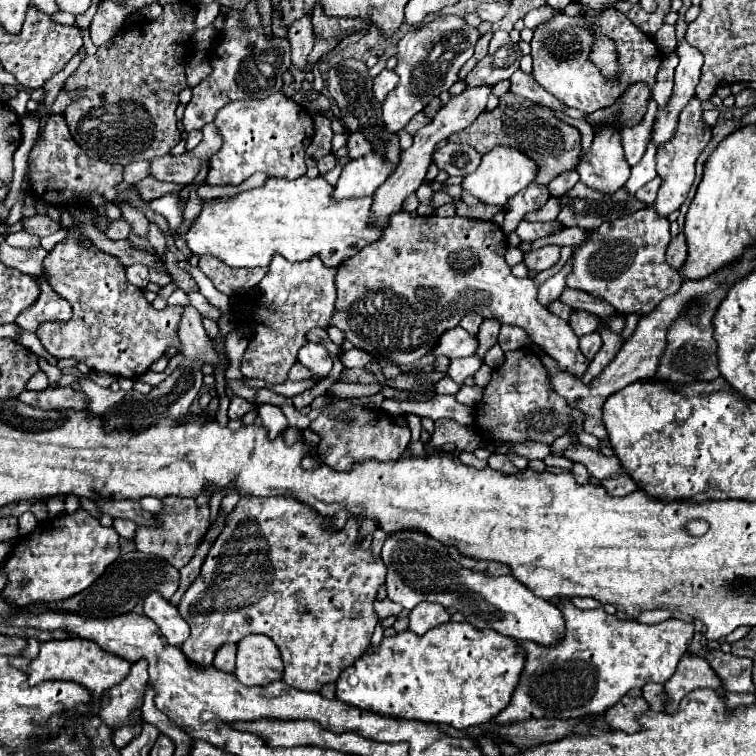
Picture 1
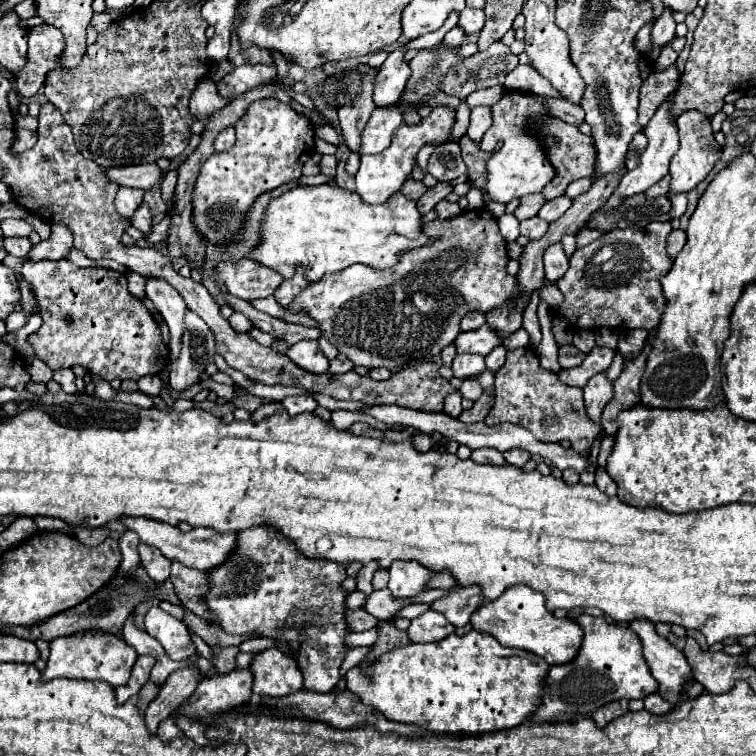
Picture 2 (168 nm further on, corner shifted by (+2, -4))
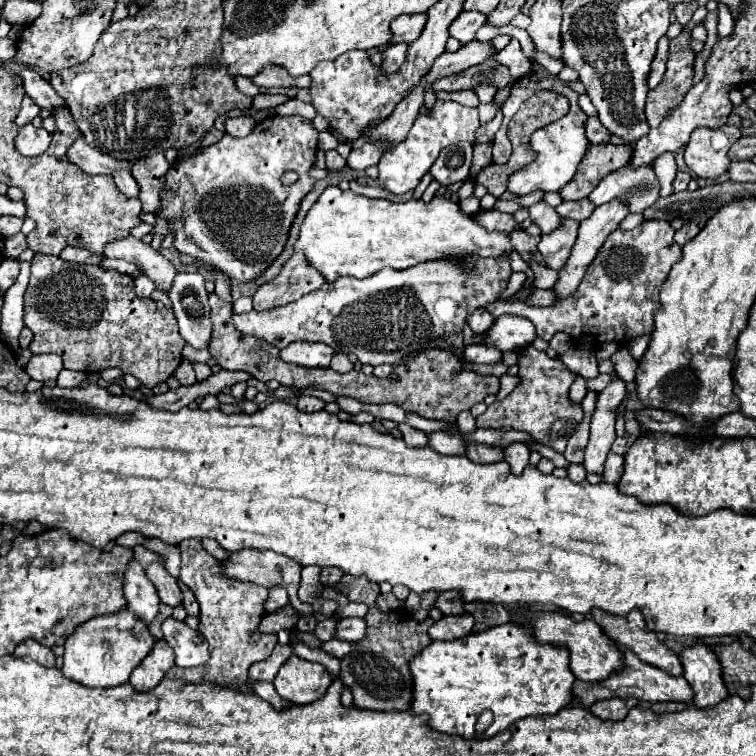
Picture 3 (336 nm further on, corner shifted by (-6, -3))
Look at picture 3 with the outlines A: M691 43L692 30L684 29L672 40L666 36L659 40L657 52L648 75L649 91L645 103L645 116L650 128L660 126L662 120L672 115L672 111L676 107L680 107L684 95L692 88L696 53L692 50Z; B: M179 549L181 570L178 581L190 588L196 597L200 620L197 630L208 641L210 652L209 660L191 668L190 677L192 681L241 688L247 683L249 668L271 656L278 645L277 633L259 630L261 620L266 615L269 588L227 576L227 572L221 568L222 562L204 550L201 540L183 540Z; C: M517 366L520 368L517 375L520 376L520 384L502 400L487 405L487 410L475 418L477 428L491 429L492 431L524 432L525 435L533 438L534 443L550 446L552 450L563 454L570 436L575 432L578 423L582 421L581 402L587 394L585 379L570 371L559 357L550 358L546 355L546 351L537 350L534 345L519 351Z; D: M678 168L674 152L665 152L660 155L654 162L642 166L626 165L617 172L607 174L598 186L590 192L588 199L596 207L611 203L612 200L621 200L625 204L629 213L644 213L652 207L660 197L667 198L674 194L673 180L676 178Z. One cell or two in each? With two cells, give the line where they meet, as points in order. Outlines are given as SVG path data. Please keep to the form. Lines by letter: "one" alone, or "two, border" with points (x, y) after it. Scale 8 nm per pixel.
A: two, border (670, 40), (662, 79), (656, 87), (649, 90)
B: one
C: two, border (577, 375), (568, 390), (568, 396), (580, 405)
D: two, border (652, 163), (658, 180), (661, 196)

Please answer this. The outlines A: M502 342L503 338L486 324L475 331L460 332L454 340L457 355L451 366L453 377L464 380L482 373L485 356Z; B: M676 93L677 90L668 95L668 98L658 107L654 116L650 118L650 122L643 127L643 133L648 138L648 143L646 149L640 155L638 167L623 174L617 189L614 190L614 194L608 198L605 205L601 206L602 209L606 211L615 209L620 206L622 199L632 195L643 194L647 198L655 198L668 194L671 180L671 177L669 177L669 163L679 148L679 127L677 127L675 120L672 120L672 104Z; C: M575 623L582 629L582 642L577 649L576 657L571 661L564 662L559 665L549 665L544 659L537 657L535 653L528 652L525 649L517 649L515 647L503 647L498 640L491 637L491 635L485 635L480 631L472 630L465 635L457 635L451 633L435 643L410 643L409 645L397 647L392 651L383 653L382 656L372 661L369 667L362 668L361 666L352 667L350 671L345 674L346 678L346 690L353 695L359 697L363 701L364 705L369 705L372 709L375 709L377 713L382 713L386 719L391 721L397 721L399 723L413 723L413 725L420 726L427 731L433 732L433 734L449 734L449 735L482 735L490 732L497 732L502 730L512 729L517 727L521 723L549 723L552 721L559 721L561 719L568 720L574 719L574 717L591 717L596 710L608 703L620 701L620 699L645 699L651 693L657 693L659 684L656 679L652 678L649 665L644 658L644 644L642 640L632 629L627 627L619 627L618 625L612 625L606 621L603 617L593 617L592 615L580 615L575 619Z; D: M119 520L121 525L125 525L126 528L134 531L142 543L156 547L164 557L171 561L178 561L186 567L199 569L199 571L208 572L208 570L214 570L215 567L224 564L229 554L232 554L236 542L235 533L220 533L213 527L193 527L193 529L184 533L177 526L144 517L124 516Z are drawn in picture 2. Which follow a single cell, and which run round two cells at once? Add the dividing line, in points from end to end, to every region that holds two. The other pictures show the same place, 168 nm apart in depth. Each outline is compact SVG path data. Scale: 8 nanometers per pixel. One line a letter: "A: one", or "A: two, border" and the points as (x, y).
A: two, border (457, 355), (461, 353), (474, 353), (484, 356)
B: two, border (668, 174), (662, 176), (642, 193)
C: two, border (549, 665), (540, 684), (540, 702), (526, 720)
D: one

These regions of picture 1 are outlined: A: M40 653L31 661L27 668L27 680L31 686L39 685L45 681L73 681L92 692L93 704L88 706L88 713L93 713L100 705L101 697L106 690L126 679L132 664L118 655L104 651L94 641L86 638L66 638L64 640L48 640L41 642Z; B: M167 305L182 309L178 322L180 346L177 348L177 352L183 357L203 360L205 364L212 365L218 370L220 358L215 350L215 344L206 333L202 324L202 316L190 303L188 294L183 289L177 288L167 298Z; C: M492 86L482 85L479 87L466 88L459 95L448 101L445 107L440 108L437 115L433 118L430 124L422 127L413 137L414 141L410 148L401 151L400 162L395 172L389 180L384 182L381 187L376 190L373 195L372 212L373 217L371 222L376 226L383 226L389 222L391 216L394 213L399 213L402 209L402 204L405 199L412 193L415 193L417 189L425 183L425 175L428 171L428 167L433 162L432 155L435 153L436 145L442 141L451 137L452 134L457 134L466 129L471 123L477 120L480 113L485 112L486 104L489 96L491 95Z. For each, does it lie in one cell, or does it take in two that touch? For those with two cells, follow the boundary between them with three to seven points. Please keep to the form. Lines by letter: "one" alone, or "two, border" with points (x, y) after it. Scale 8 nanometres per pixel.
A: one
B: one
C: one

